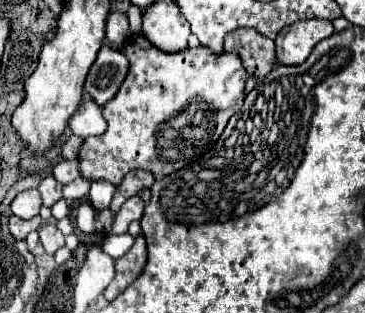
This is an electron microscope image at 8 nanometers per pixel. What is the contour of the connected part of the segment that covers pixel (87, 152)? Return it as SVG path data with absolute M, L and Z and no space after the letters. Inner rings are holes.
M131 33L121 47L121 53L129 59L129 71L117 95L103 107L103 117L107 119L109 127L101 137L85 139L79 151L79 169L81 175L89 181L105 179L113 185L119 185L121 179L133 169L145 169L155 177L183 169L217 143L229 117L243 105L245 81L249 75L239 55L233 51L213 53L209 47L199 45L195 49L187 47L177 53L165 53L157 49L147 37Z

